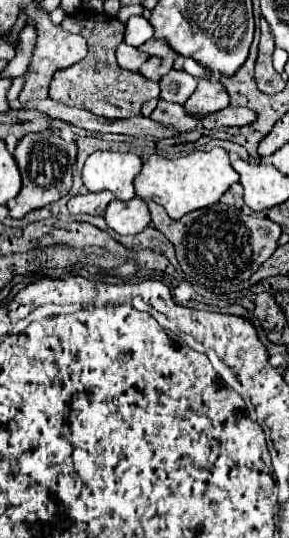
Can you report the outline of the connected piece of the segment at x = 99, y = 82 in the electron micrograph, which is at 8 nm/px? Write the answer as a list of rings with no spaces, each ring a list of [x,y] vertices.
[[[66,16],[66,20],[62,22],[62,28],[86,38],[88,58],[70,66],[68,70],[56,72],[50,84],[52,100],[62,102],[66,106],[88,110],[108,120],[126,120],[132,116],[140,116],[142,104],[148,102],[150,98],[158,98],[160,88],[156,82],[144,82],[144,78],[140,78],[138,74],[118,68],[116,56],[114,56],[116,46],[122,42],[122,28],[118,18],[108,18],[104,22],[96,22],[96,20],[78,22],[72,16]]]

